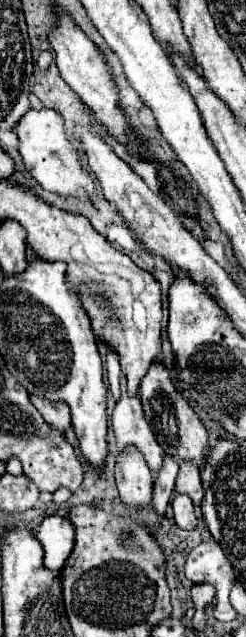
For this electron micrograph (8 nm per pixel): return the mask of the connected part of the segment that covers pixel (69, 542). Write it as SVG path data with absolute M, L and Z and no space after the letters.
M45 517L41 527L35 531L35 539L43 547L43 567L49 571L61 571L75 543L75 531L69 519Z

